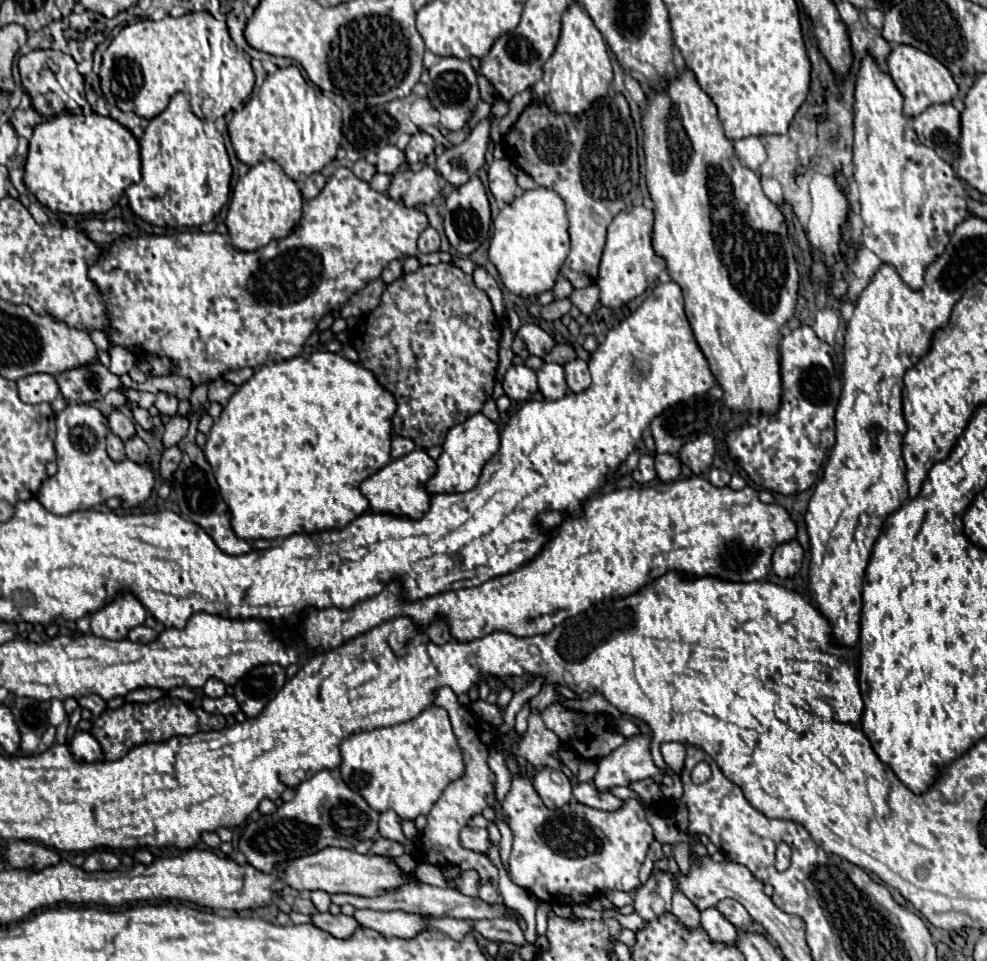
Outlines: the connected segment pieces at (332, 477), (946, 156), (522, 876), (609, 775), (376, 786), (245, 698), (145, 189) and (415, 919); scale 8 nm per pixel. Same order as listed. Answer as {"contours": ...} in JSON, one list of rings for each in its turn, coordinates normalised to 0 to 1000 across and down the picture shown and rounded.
{"contours":[[[[318,365],[312,371],[296,371],[286,378],[270,378],[265,380],[243,405],[233,413],[231,421],[225,426],[221,438],[215,442],[209,462],[206,466],[211,482],[217,486],[219,501],[223,507],[223,515],[229,521],[233,530],[233,546],[237,555],[243,561],[255,563],[255,561],[282,561],[292,559],[298,555],[326,555],[334,550],[349,550],[355,542],[365,538],[373,532],[375,523],[365,513],[365,503],[385,490],[389,484],[395,482],[395,455],[397,455],[397,432],[401,430],[401,415],[397,409],[389,407],[385,399],[381,399],[379,390],[369,384],[367,380],[361,380],[353,376],[351,371],[344,371],[334,365]]],[[[942,109],[930,122],[924,124],[926,136],[930,138],[932,149],[946,155],[960,172],[971,170],[973,161],[973,118],[963,109]]],[[[519,806],[519,819],[509,836],[509,844],[513,858],[519,865],[519,888],[515,894],[517,915],[519,919],[537,927],[543,935],[557,942],[588,942],[610,931],[614,925],[638,929],[646,923],[646,906],[663,873],[663,865],[655,854],[652,842],[646,834],[636,831],[634,838],[622,846],[600,842],[586,834],[578,834],[567,842],[555,842],[543,827],[543,821],[535,809]]],[[[648,763],[634,769],[632,775],[606,792],[602,817],[606,823],[618,823],[626,817],[638,817],[655,809],[676,805],[681,807],[683,803],[680,800],[667,800],[663,796],[659,786],[659,769],[657,765]]],[[[436,734],[424,746],[411,752],[403,752],[389,759],[377,759],[369,763],[357,763],[344,773],[344,786],[347,786],[344,804],[349,815],[357,823],[367,827],[379,844],[387,846],[391,842],[397,842],[403,846],[405,852],[421,852],[424,848],[434,848],[442,831],[446,831],[450,819],[470,804],[468,781],[466,777],[462,777],[462,767],[458,765],[454,742],[442,734]]],[[[280,690],[261,692],[237,713],[237,727],[251,746],[259,746],[284,719],[290,698]]],[[[178,97],[170,111],[158,120],[148,132],[142,145],[142,163],[144,163],[144,186],[128,197],[132,217],[144,230],[160,236],[195,236],[207,234],[217,228],[217,224],[231,211],[233,206],[233,184],[235,172],[230,159],[227,144],[215,126],[201,124],[190,107],[188,97]]],[[[367,946],[359,950],[359,956],[367,965],[375,965],[379,969],[385,969],[389,975],[407,975],[415,977],[417,973],[424,973],[428,967],[432,967],[432,960],[426,952],[409,950],[409,948],[377,948]]]]}

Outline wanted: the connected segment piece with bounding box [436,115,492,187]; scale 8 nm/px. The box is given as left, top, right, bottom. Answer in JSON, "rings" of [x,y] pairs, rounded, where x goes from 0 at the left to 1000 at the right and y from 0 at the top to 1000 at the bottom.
{"rings":[[[494,120],[482,130],[482,134],[472,143],[472,147],[452,155],[442,165],[442,176],[452,188],[464,195],[470,193],[478,182],[482,182],[482,178],[490,172],[496,132],[498,132],[498,122]]]}

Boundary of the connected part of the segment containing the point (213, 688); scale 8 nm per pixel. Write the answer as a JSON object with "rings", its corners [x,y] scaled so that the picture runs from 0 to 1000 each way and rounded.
{"rings":[[[211,707],[209,709],[209,713],[207,713],[207,723],[209,725],[219,727],[219,725],[225,725],[227,721],[229,721],[229,715],[227,715],[225,709],[221,709],[221,707]]]}

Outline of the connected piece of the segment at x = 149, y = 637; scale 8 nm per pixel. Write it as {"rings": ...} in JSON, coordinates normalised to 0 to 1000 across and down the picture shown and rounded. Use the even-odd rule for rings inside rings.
{"rings":[[[142,650],[130,659],[130,665],[138,667],[138,669],[154,669],[154,667],[158,667],[158,663],[160,663],[160,659],[146,650]]]}

